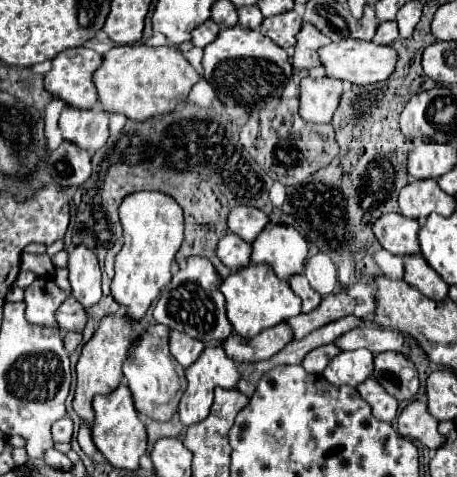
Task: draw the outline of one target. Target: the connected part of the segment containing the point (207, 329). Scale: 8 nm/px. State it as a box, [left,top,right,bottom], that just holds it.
[154,257,232,343]

